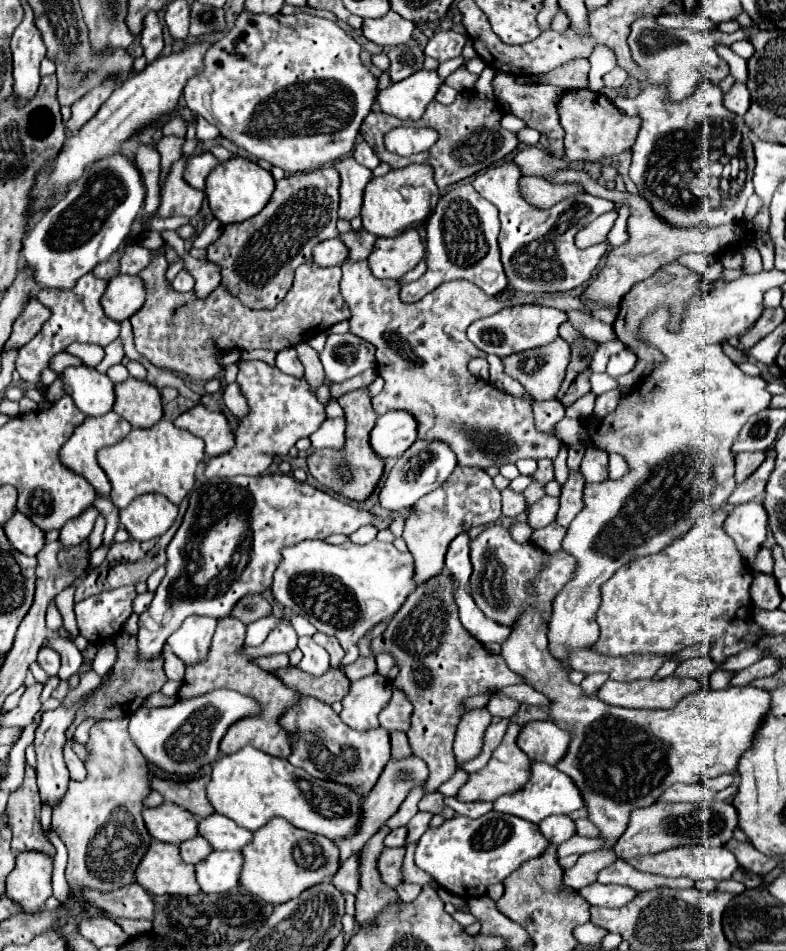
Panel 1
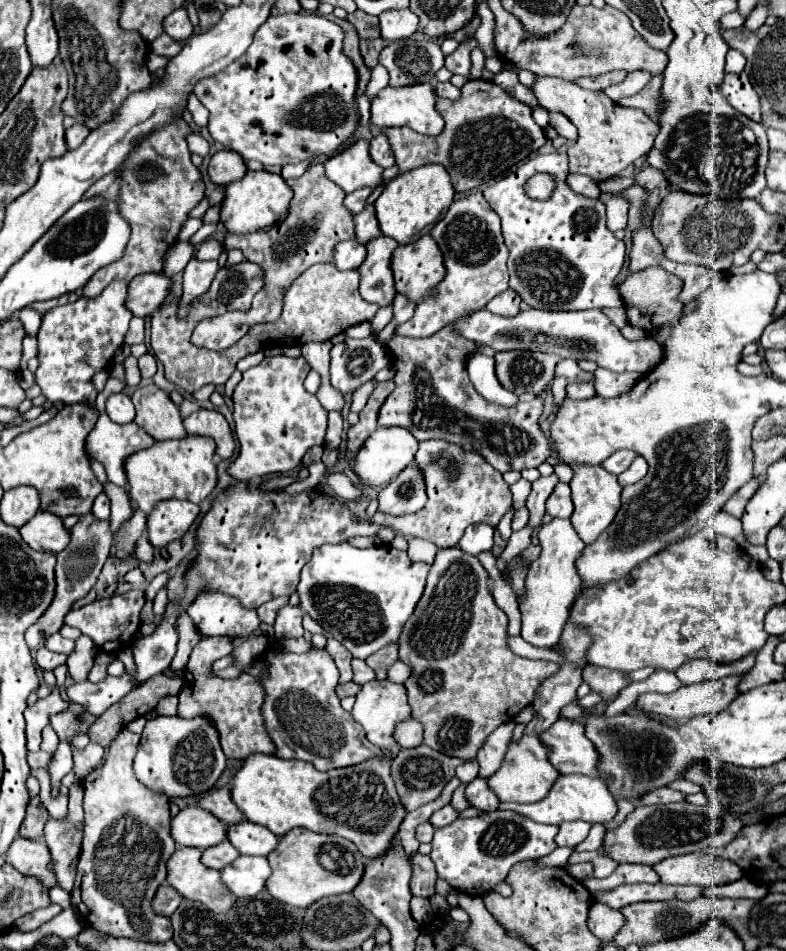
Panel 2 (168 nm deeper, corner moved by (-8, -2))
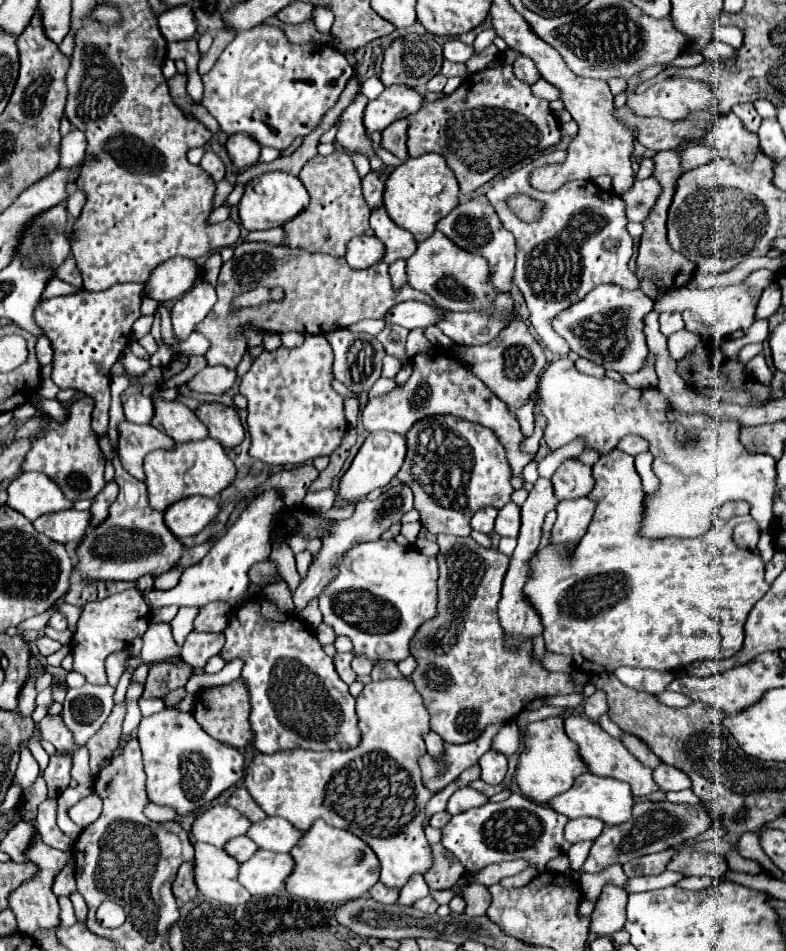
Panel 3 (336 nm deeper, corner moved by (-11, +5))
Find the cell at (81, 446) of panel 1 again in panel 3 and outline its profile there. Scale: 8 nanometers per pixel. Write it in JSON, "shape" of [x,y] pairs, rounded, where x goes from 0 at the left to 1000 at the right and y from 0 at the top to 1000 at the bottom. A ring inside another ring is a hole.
{"shape":[[[154,443],[149,447],[149,478],[156,487],[156,493],[164,495],[172,504],[182,504],[182,481],[197,472],[218,472],[223,468],[210,455],[200,453],[192,447],[172,447]]]}

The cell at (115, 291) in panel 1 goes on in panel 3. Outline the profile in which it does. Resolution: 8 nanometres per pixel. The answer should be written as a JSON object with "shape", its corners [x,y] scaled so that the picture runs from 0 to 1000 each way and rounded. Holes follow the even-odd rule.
{"shape":[[[223,270],[212,277],[205,277],[197,285],[192,285],[184,298],[184,310],[210,319],[215,314],[228,314],[233,308],[243,304],[251,291],[251,279],[243,272]]]}

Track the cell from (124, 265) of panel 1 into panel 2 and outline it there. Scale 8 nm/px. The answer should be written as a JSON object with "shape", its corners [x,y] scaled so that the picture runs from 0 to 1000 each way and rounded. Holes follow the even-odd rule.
{"shape":[[[242,252],[237,254],[224,254],[224,259],[211,267],[211,275],[209,275],[209,288],[221,290],[226,286],[232,286],[239,278],[239,273],[247,267],[247,259],[242,257]]]}

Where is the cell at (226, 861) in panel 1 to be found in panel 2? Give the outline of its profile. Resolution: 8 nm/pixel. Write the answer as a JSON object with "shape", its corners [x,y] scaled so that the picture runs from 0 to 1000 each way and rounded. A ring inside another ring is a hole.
{"shape":[[[305,900],[282,915],[285,930],[305,944],[321,944],[338,934],[346,913],[336,900]]]}

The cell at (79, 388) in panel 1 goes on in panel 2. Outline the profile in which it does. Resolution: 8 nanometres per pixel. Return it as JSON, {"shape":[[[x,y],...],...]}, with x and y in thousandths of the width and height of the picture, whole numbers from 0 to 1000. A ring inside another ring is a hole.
{"shape":[[[158,412],[142,414],[142,416],[137,419],[137,423],[135,423],[135,433],[137,433],[140,442],[148,444],[148,446],[163,446],[163,444],[168,444],[170,437],[173,437],[173,429],[170,429],[165,416],[160,416]]]}

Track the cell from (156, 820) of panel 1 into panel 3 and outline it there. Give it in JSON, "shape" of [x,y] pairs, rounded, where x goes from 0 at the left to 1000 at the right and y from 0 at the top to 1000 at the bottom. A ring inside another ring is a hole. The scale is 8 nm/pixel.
{"shape":[[[271,846],[256,853],[246,868],[243,876],[248,884],[258,884],[274,891],[284,891],[291,882],[312,878],[319,863],[291,846]]]}

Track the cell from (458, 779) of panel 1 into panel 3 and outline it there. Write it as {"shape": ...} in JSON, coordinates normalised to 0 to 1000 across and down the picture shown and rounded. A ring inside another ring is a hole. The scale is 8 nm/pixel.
{"shape":[[[645,760],[635,767],[635,771],[630,775],[630,781],[627,781],[627,790],[648,796],[650,792],[655,792],[658,783],[660,783],[660,767],[658,767],[655,760]]]}

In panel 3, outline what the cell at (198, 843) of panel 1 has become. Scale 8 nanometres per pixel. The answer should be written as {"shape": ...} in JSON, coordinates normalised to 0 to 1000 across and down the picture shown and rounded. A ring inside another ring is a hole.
{"shape":[[[299,880],[299,882],[294,882],[289,889],[286,889],[286,895],[296,901],[296,903],[302,903],[304,907],[309,907],[309,905],[314,905],[324,895],[327,895],[327,889],[317,882],[317,880]]]}

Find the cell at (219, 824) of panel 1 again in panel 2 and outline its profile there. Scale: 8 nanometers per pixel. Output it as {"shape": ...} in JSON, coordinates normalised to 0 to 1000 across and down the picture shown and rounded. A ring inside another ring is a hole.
{"shape":[[[310,862],[305,866],[290,869],[290,883],[305,894],[305,898],[341,900],[351,894],[356,879],[346,877],[338,869]]]}

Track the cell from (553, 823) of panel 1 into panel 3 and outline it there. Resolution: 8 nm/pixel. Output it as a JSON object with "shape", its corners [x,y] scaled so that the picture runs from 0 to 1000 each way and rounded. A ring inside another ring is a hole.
{"shape":[[[737,859],[737,861],[726,861],[719,870],[719,882],[724,886],[737,886],[744,882],[760,882],[767,874],[770,865],[762,861],[752,861],[752,859]]]}

